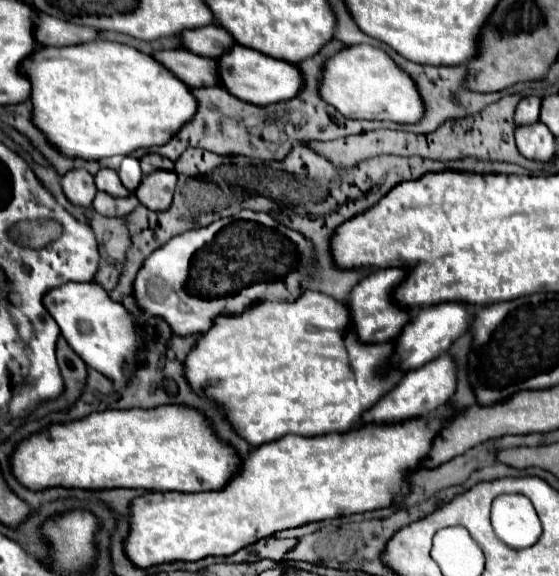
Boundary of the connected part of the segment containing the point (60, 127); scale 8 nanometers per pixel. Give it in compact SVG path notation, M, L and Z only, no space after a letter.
M91 41L91 43L81 43L81 45L69 45L69 47L43 47L41 51L35 51L31 57L27 57L23 61L23 69L21 69L33 85L33 93L31 93L31 101L33 101L33 123L49 137L49 141L63 151L69 157L81 155L83 159L105 159L111 155L127 155L133 153L139 147L153 147L153 145L163 145L167 143L167 139L171 139L171 135L175 135L175 131L179 131L179 127L183 127L183 123L191 121L195 117L197 111L197 103L195 103L195 95L191 95L191 89L187 87L187 83L179 81L177 75L173 75L171 71L167 71L167 67L163 67L163 63L159 63L153 55L143 53L131 45L123 45L123 43L113 43L113 41Z

